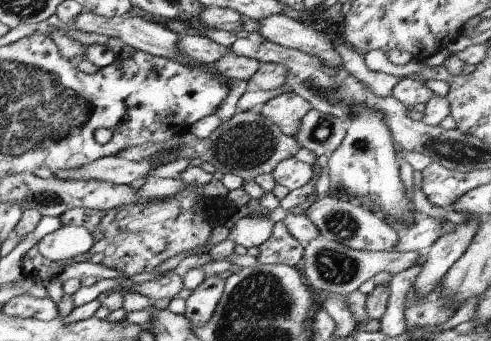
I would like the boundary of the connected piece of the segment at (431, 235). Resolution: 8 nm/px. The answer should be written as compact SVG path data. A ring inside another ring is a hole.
M420 216L408 229L399 233L399 239L393 249L398 253L406 253L407 251L425 253L433 241L441 235L440 221L443 220Z

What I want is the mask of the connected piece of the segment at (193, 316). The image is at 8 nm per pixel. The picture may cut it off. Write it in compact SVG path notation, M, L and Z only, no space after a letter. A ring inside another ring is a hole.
M217 275L205 277L184 299L184 314L191 325L204 325L221 298L226 280Z

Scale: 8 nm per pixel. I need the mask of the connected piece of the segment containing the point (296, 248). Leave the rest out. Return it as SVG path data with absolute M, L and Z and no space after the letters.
M284 221L271 227L271 236L257 246L256 261L262 265L284 264L298 267L301 263L303 244L295 240L285 228Z

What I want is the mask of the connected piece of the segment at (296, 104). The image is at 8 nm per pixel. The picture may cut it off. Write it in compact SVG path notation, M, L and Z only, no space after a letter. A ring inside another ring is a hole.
M285 93L267 100L255 108L261 116L267 117L288 137L298 130L300 120L312 106L295 93Z

